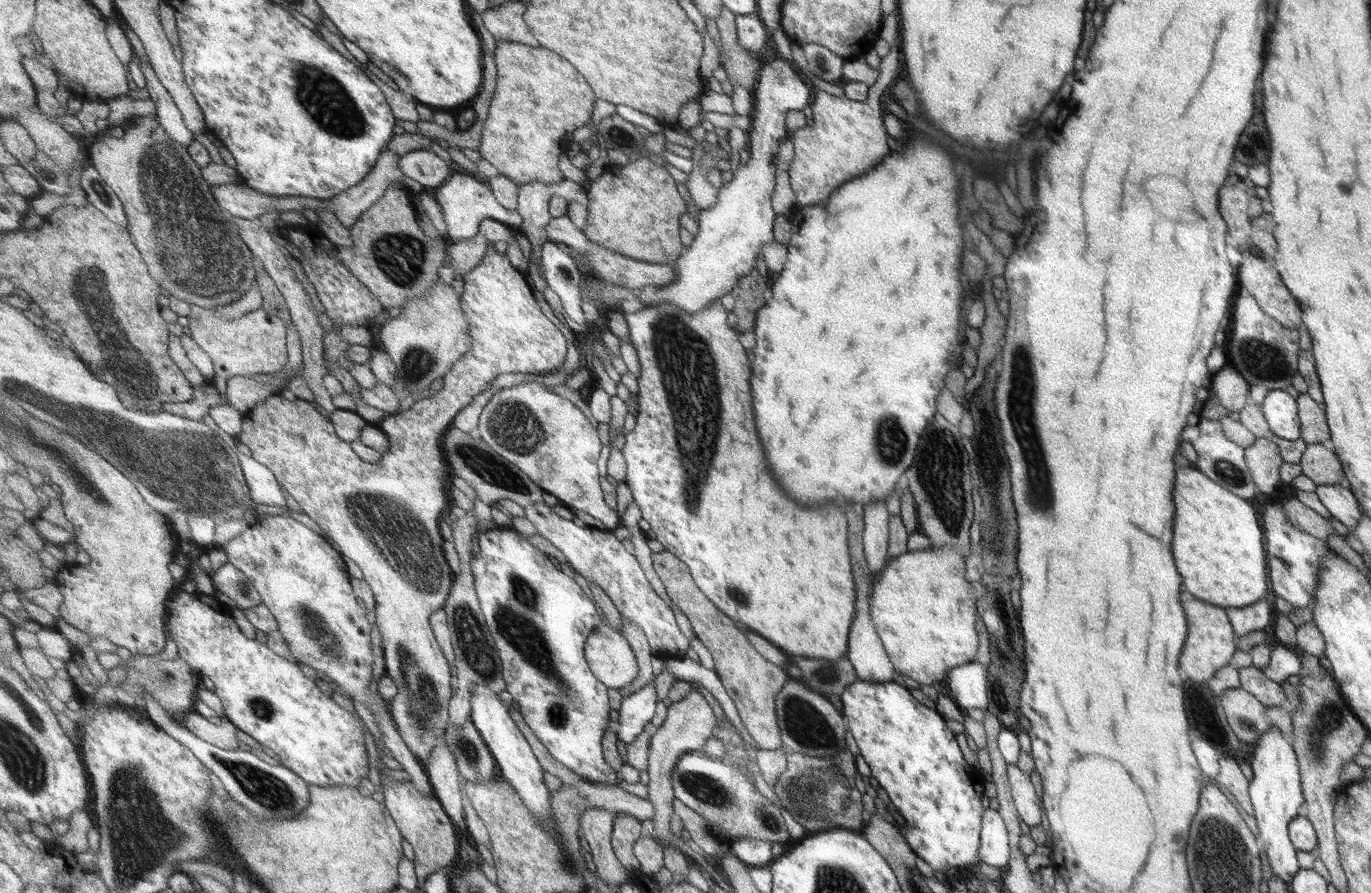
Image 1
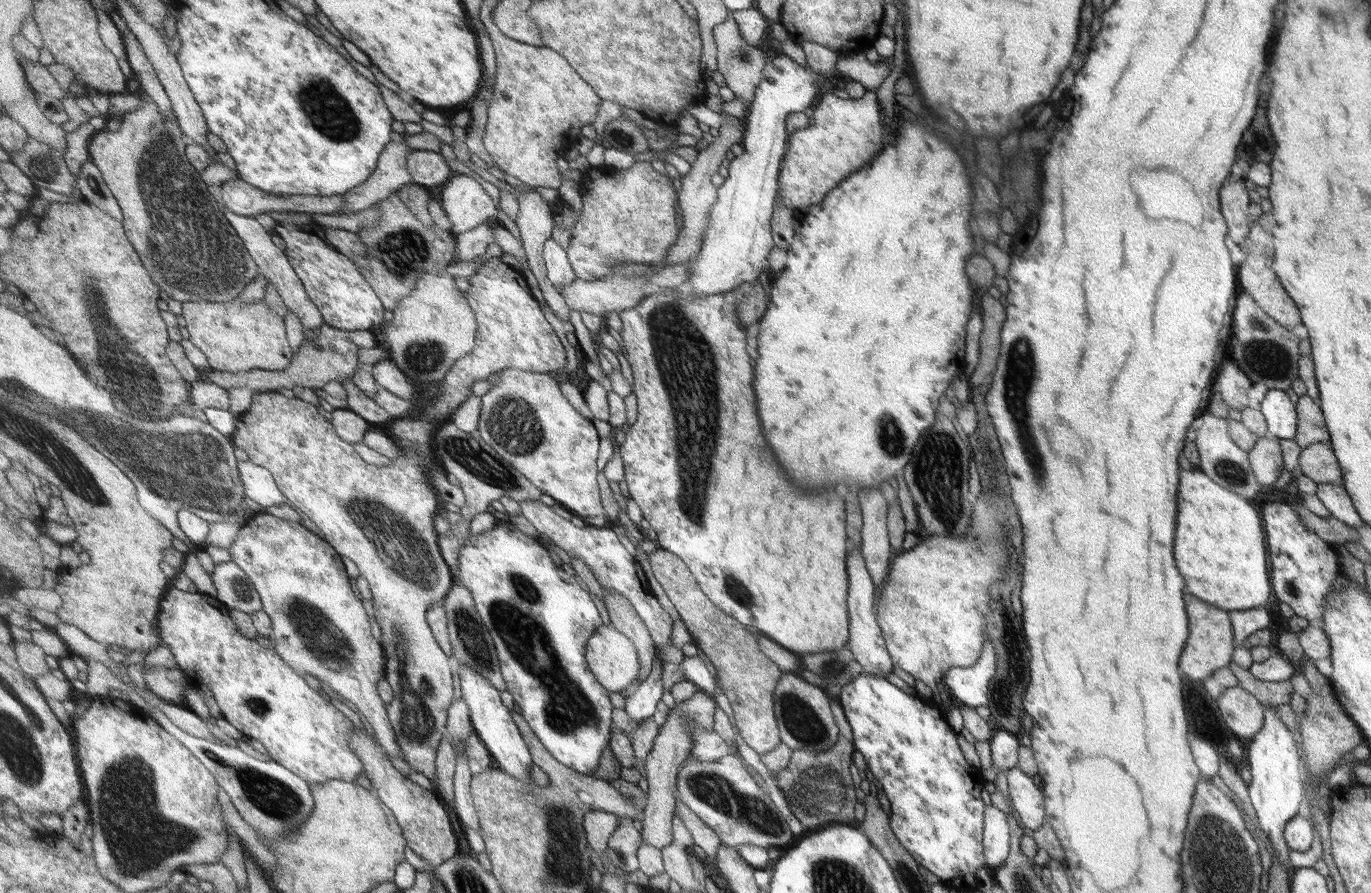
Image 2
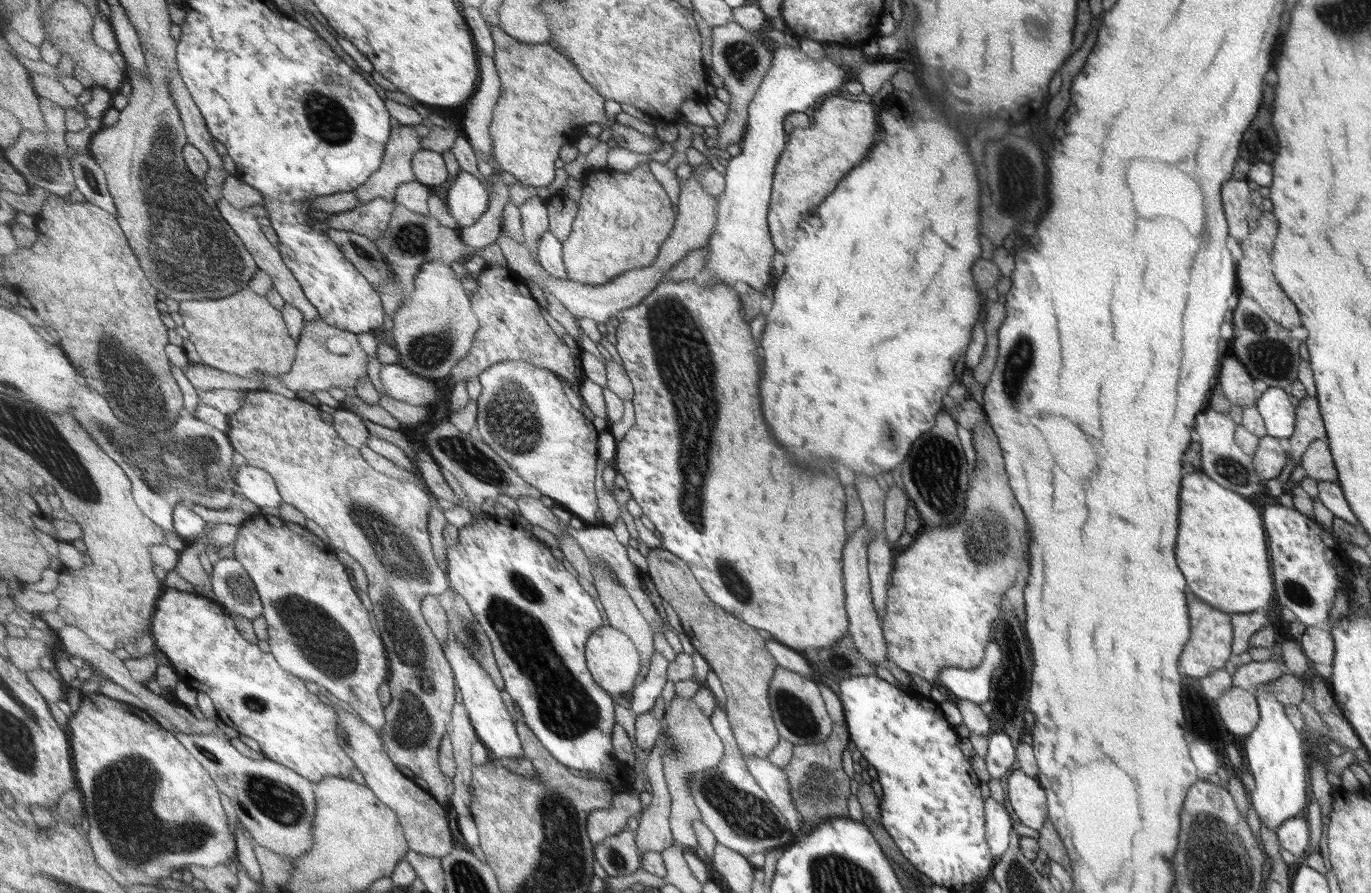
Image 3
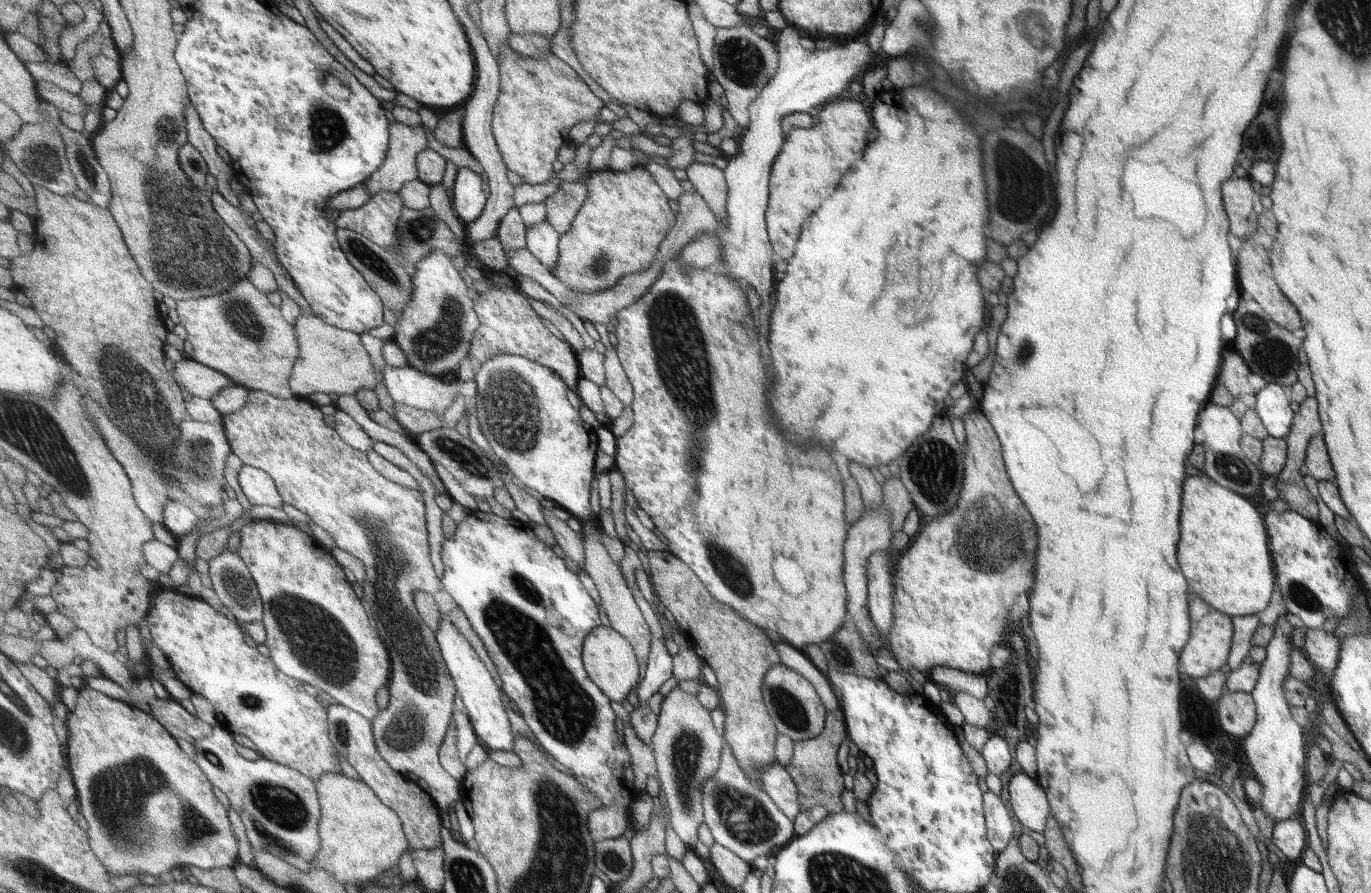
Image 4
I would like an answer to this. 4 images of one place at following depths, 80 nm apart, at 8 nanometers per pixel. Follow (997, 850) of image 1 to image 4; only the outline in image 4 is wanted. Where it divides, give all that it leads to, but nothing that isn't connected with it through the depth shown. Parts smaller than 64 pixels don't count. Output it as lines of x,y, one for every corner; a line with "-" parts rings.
987,790
983,792
983,811
986,812
986,837
991,846
1001,852
1013,835
1013,828
1007,808
1003,806
999,795

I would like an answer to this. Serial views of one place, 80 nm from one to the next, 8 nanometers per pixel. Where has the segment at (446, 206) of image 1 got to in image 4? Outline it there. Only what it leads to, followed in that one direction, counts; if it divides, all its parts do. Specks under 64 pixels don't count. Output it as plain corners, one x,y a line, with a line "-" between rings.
467,167
457,168
453,202
458,217
466,224
475,222
481,216
488,198
485,194
485,182
479,173

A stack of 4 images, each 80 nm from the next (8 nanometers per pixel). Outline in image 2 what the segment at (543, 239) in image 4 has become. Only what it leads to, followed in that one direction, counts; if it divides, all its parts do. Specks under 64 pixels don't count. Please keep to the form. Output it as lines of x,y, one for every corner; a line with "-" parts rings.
553,237
547,239
544,257
549,278
559,290
577,279
568,257
568,251

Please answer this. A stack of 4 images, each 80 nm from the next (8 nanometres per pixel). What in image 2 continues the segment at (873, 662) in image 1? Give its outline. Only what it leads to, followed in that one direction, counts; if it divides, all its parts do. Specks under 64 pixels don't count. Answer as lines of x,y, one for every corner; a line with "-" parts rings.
861,546
847,552
847,578
851,578
849,597
847,598
847,610
849,611
849,637
846,645
852,650
856,661
864,668
863,673
868,675
885,676
892,668
892,659
888,655
886,643
882,637
882,631
876,620
876,596
877,590
870,579
870,573
866,569
866,562
862,554

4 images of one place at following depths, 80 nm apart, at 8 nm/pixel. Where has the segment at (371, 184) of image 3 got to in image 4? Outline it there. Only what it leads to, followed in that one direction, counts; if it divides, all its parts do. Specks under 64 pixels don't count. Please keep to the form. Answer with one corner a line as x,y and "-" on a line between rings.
398,121
390,124
390,149
386,162
367,181
372,196
381,191
400,191
406,182
419,178
416,158
428,148
428,130
433,134
433,130
425,124
418,127

